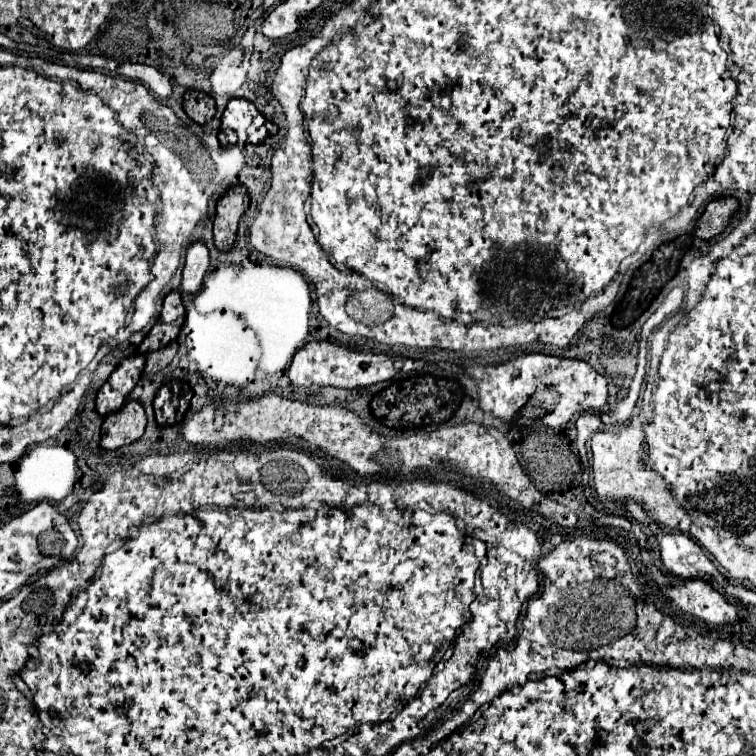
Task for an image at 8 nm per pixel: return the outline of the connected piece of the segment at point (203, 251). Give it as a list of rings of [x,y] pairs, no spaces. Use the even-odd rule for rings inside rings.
[[[194,242],[188,246],[186,262],[184,262],[184,278],[182,278],[182,290],[196,294],[202,286],[202,278],[210,266],[210,252],[204,242]]]

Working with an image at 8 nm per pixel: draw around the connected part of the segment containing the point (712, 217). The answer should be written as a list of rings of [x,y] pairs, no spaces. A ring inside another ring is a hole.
[[[720,198],[720,200],[712,200],[704,214],[698,220],[696,226],[696,236],[702,240],[710,240],[718,234],[724,232],[724,228],[728,226],[732,214],[738,210],[738,200],[736,198]]]

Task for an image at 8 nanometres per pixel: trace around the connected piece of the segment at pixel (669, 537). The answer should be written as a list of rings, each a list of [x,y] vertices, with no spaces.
[[[656,530],[656,536],[660,542],[662,562],[672,574],[682,576],[684,580],[710,576],[722,582],[724,576],[718,572],[718,568],[708,560],[704,550],[692,538],[680,532],[670,534],[664,530]]]

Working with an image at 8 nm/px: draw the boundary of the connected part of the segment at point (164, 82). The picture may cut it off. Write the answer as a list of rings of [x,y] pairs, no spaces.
[[[119,64],[116,68],[118,76],[124,78],[132,78],[134,82],[144,84],[148,90],[152,90],[158,98],[168,98],[172,94],[172,86],[170,86],[170,78],[164,76],[162,72],[158,72],[154,66],[146,66],[146,64]]]

